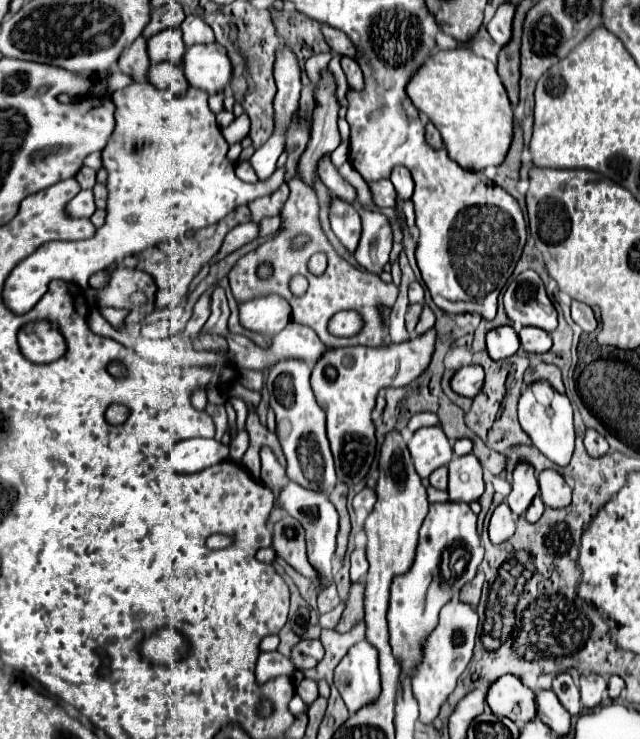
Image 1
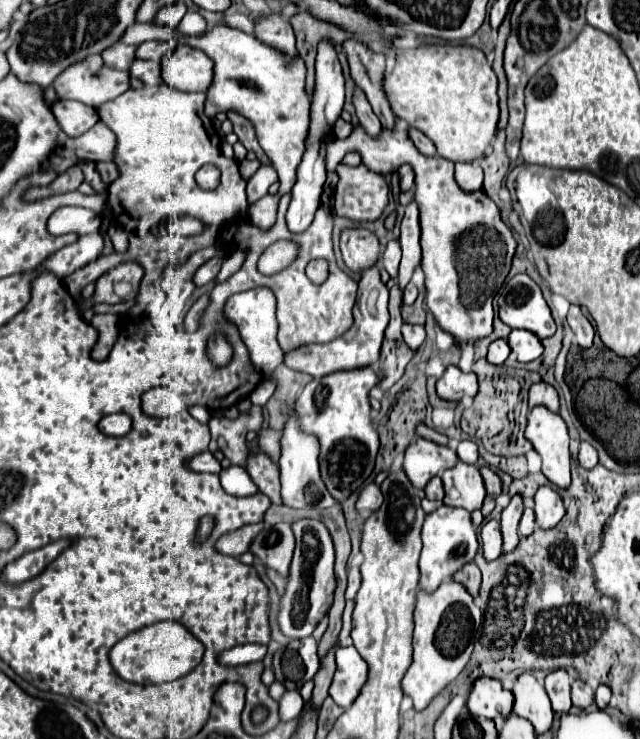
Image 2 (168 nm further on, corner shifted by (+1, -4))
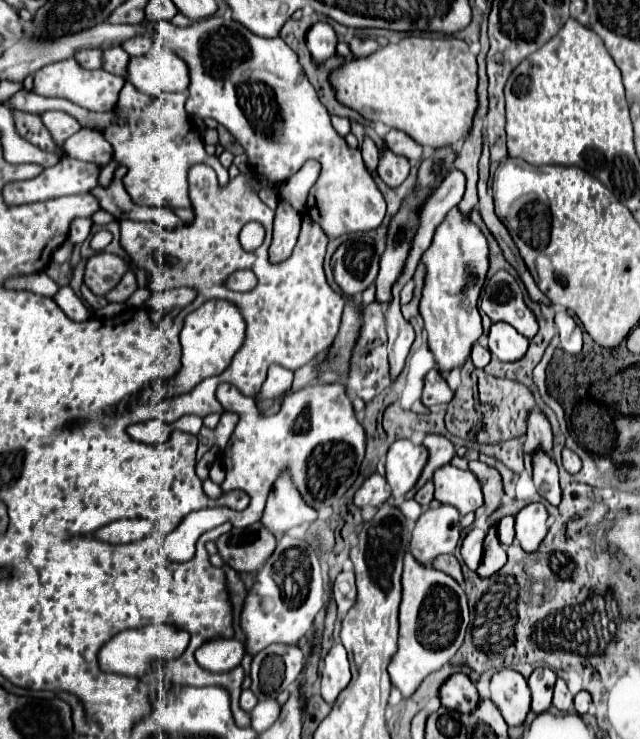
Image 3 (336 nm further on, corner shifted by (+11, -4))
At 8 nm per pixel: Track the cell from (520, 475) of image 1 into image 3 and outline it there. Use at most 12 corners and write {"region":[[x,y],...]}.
{"region":[[492,525],[484,539],[484,557],[476,573],[490,577],[506,563],[506,549]]}

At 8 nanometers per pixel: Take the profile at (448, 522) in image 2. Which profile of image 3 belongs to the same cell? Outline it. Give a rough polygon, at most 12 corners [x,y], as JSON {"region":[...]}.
{"region":[[450,505],[424,511],[410,553],[430,567],[454,553],[460,513]]}

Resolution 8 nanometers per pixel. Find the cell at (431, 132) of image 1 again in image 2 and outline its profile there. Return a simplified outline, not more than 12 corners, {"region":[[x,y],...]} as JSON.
{"region":[[408,129],[416,149],[426,157],[436,155],[432,143],[422,131]]}

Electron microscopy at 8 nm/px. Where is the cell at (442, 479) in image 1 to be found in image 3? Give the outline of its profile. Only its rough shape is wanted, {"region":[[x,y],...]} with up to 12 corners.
{"region":[[428,481],[416,491],[416,499],[424,509],[434,499],[434,485]]}

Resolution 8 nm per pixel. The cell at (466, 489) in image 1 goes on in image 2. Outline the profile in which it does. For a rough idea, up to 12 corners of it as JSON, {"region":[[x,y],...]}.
{"region":[[474,465],[444,471],[444,505],[476,511],[486,489]]}

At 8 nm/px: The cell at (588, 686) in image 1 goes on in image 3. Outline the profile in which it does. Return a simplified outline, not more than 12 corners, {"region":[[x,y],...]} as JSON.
{"region":[[564,679],[554,687],[552,705],[560,711],[574,707],[574,695],[568,691]]}

